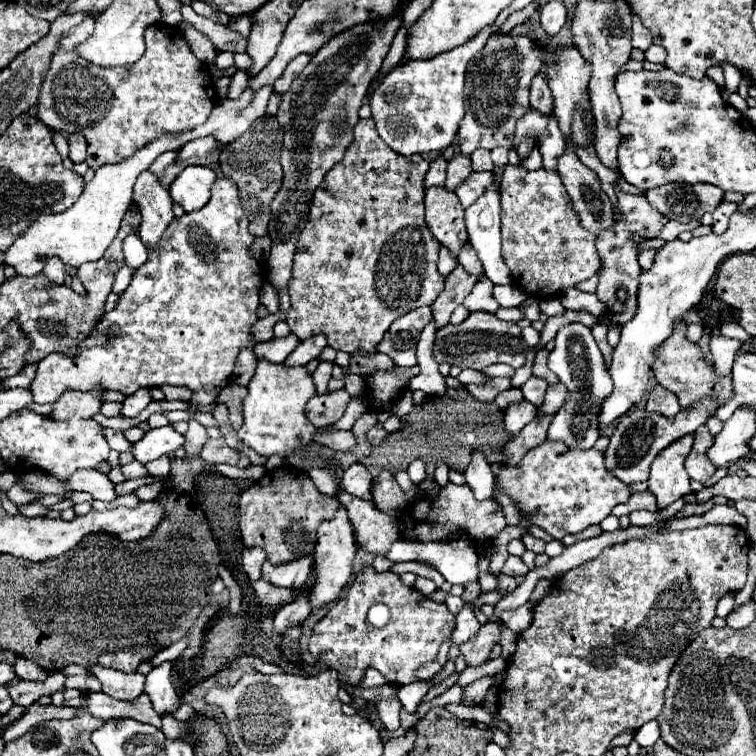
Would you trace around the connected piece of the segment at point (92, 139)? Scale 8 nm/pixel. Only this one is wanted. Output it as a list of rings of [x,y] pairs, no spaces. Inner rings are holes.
[[[87,20],[87,22],[81,22],[81,26],[63,34],[63,42],[51,58],[51,66],[43,80],[39,102],[37,102],[39,104],[37,118],[41,118],[41,122],[47,124],[51,130],[57,130],[57,132],[61,130],[69,134],[79,132],[87,138],[89,168],[97,170],[103,164],[121,162],[123,158],[129,158],[131,154],[135,154],[135,150],[141,150],[143,146],[147,146],[147,142],[153,142],[155,138],[159,138],[159,134],[183,134],[183,130],[193,130],[195,126],[203,124],[209,118],[211,108],[215,106],[209,94],[209,84],[207,84],[209,76],[203,64],[193,56],[185,38],[179,32],[175,32],[171,26],[157,24],[147,28],[145,54],[139,58],[139,62],[131,66],[117,66],[117,68],[95,66],[73,52],[77,42],[81,44],[91,32],[93,32],[93,20]]]

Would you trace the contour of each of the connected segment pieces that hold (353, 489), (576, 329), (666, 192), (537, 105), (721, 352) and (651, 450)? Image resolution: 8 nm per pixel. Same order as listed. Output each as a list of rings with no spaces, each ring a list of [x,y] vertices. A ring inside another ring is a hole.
[[[359,462],[357,464],[351,464],[345,470],[343,478],[341,478],[343,490],[347,490],[353,496],[369,496],[371,482],[373,482],[373,478],[371,478],[369,470],[363,464],[359,464]]]
[[[571,322],[571,324],[563,326],[555,336],[555,348],[549,354],[547,366],[549,366],[549,370],[553,370],[559,376],[561,384],[567,386],[565,404],[553,416],[547,440],[567,442],[567,446],[575,446],[579,450],[593,448],[593,444],[599,438],[597,414],[599,414],[603,398],[607,394],[611,394],[613,382],[609,378],[609,372],[605,370],[603,354],[593,340],[591,328],[581,322]]]
[[[665,184],[645,190],[647,200],[665,218],[691,222],[699,220],[705,212],[713,212],[723,200],[723,190],[713,184]]]
[[[543,66],[541,72],[531,82],[531,106],[535,110],[539,110],[541,114],[549,114],[553,110],[553,98],[551,98],[545,70],[547,70],[547,66]]]
[[[711,334],[709,350],[713,356],[713,370],[717,376],[731,376],[733,356],[739,350],[739,346],[741,346],[739,340],[727,340],[725,336]]]
[[[705,398],[703,402],[697,402],[693,408],[681,410],[673,420],[667,420],[659,414],[647,412],[647,410],[631,410],[627,412],[621,420],[617,430],[611,436],[611,442],[605,452],[605,466],[615,474],[625,484],[635,484],[635,482],[645,482],[649,478],[649,466],[655,460],[655,456],[667,448],[671,442],[685,434],[693,434],[699,426],[705,424],[709,416],[713,416],[717,404],[713,398]]]

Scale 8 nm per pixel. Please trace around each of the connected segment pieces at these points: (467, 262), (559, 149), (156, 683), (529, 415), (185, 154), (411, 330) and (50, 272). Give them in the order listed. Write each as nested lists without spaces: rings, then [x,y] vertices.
[[[467,244],[465,250],[461,250],[459,260],[461,260],[461,266],[463,266],[469,274],[475,274],[477,278],[483,278],[483,276],[485,276],[485,274],[483,274],[483,266],[481,266],[475,250],[473,250],[469,244]]]
[[[551,116],[551,122],[549,122],[549,136],[539,144],[539,150],[541,150],[541,156],[543,156],[543,168],[545,170],[555,170],[555,162],[559,160],[559,154],[563,154],[567,142],[555,122],[555,118]]]
[[[163,662],[161,666],[155,666],[147,674],[145,682],[145,692],[149,694],[153,708],[159,716],[171,714],[179,706],[179,696],[173,686],[173,676],[171,676],[171,662]]]
[[[523,400],[521,404],[513,404],[505,410],[505,430],[509,436],[519,434],[519,430],[529,424],[537,414],[537,406],[533,406],[531,402]]]
[[[205,136],[205,138],[197,138],[197,140],[187,142],[187,144],[183,146],[183,150],[179,152],[179,156],[181,156],[183,160],[193,158],[193,156],[207,156],[207,154],[211,154],[211,150],[219,150],[219,146],[221,146],[221,144],[217,144],[215,138]]]
[[[419,308],[407,312],[403,318],[397,318],[383,340],[379,342],[377,350],[387,354],[397,366],[415,366],[415,342],[419,340],[421,330],[431,320],[431,308]]]
[[[49,258],[47,264],[45,264],[45,268],[43,268],[43,272],[45,272],[45,276],[49,280],[53,280],[57,284],[63,284],[65,276],[67,276],[65,266],[63,266],[63,262],[59,262],[59,258]]]

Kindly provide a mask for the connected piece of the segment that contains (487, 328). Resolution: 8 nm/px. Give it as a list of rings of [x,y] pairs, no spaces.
[[[471,312],[469,318],[461,324],[447,324],[443,330],[437,330],[433,356],[437,362],[455,362],[459,368],[483,370],[489,364],[505,362],[513,368],[519,368],[525,362],[527,342],[521,338],[521,328],[515,322],[499,320],[491,312]]]

